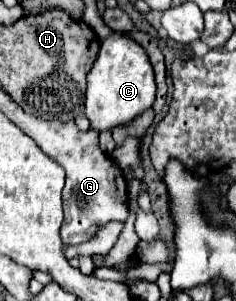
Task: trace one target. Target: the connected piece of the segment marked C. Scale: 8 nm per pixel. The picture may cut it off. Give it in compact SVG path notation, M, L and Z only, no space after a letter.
M113 33L101 41L101 49L93 69L87 75L85 91L85 115L91 127L97 131L111 131L115 127L127 125L133 117L145 113L155 103L155 77L149 57L141 45L131 41L127 35Z

